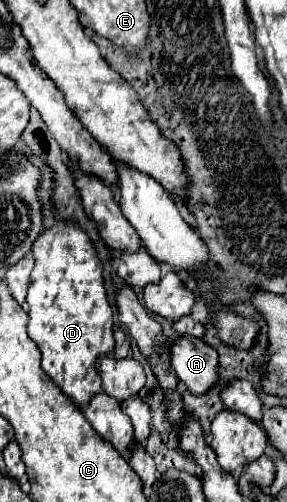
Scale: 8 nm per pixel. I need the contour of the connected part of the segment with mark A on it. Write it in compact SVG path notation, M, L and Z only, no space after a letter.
M180 336L176 340L170 340L170 348L174 350L174 358L172 358L174 372L180 378L180 382L184 382L186 388L194 396L202 396L214 388L214 384L220 380L220 374L218 374L218 352L212 346L204 344L200 338L182 338Z

